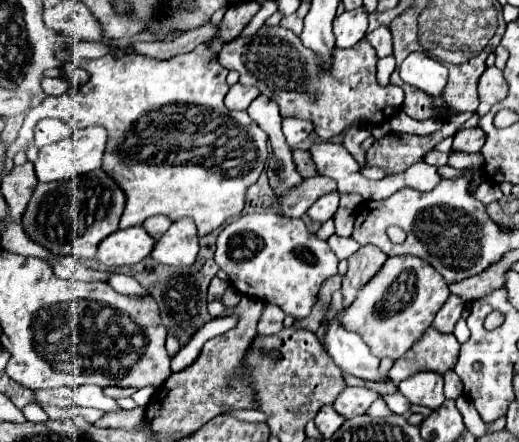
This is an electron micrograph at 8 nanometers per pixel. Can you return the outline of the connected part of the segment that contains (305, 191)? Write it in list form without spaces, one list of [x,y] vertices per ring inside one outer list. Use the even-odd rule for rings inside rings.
[[[314,176],[304,180],[298,188],[294,188],[288,196],[280,198],[282,204],[282,212],[284,216],[290,218],[302,218],[304,212],[324,194],[334,192],[336,190],[336,182],[332,182],[332,178],[326,176]]]

